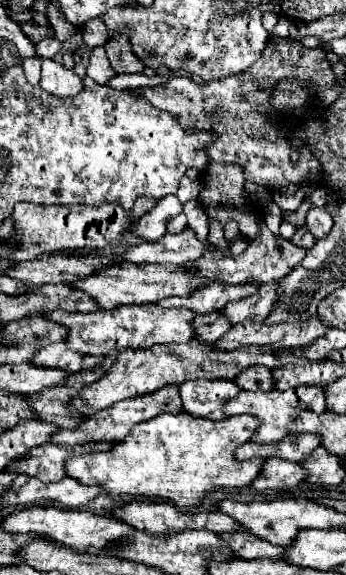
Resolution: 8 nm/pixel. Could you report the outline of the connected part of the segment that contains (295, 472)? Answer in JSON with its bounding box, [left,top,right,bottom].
[251,459,305,489]

